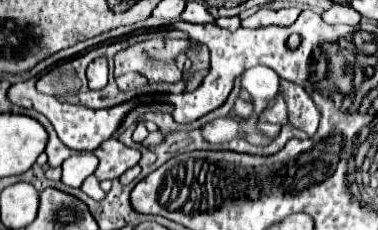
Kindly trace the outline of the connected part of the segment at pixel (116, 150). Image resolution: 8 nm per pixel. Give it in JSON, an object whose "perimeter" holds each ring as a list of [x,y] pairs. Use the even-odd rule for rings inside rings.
{"perimeter":[[[115,137],[103,141],[93,153],[99,160],[94,173],[99,181],[121,177],[129,167],[137,165],[139,159],[141,159],[141,153],[137,149],[131,149],[131,147],[123,145]]]}

